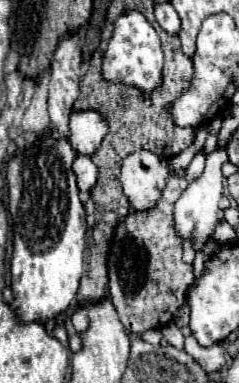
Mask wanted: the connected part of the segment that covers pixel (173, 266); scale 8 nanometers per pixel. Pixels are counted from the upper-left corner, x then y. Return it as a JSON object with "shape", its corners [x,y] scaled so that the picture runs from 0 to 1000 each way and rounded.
{"shape":[[[711,462],[678,520],[636,551],[544,556],[494,593],[460,655],[460,781],[544,869],[686,854],[728,833],[711,796],[770,796],[778,749],[812,728],[812,697],[762,676],[762,619],[728,598],[728,530],[778,499],[762,462]]]}

